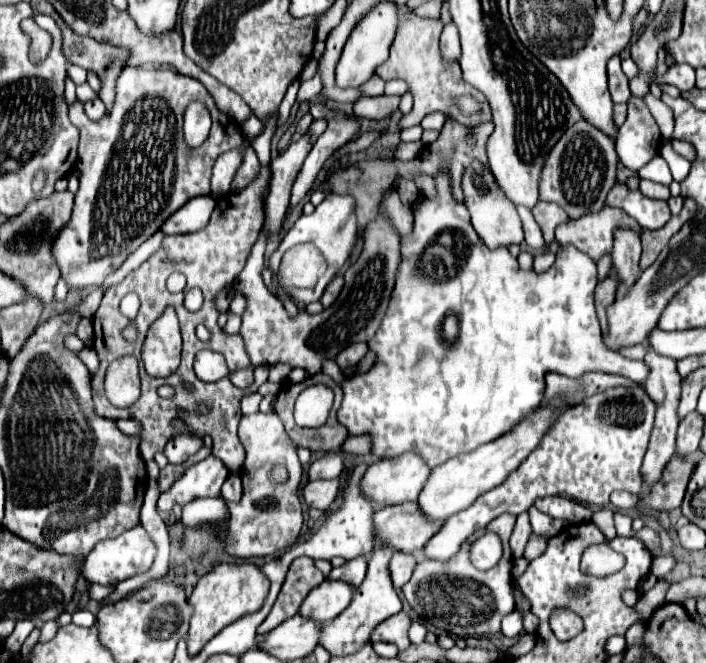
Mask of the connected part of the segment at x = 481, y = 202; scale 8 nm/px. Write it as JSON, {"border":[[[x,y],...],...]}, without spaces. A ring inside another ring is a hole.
{"border":[[[475,160],[469,168],[465,168],[465,176],[461,178],[461,190],[465,196],[465,206],[471,212],[471,224],[479,238],[489,246],[509,246],[509,244],[521,244],[523,242],[523,228],[521,228],[521,218],[509,200],[505,200],[505,194],[501,188],[497,188],[497,180],[493,180],[493,172],[489,166],[481,164]]]}

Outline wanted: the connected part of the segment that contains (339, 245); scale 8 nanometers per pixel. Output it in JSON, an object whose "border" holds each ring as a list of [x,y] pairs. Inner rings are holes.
{"border":[[[327,194],[325,200],[315,208],[313,214],[309,216],[301,216],[293,228],[283,236],[281,244],[277,246],[277,250],[269,256],[269,268],[273,272],[277,272],[279,268],[279,260],[283,256],[283,252],[295,244],[303,244],[303,242],[311,242],[315,244],[321,254],[325,256],[327,260],[327,272],[325,276],[317,282],[315,288],[289,288],[287,294],[293,298],[293,300],[299,300],[303,304],[311,304],[311,302],[317,302],[325,290],[325,286],[335,278],[335,274],[339,272],[339,268],[343,266],[343,262],[347,262],[351,250],[353,250],[353,244],[355,244],[355,234],[357,234],[357,224],[355,224],[355,200],[351,196],[339,196],[339,194]]]}

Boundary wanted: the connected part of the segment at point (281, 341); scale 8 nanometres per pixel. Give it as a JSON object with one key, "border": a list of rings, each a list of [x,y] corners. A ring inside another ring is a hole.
{"border":[[[381,214],[371,222],[363,236],[363,252],[359,254],[357,262],[349,266],[345,272],[345,286],[339,298],[325,308],[321,314],[311,316],[301,312],[295,320],[287,314],[281,300],[273,296],[261,278],[261,268],[265,264],[265,228],[257,238],[241,276],[237,276],[237,284],[233,288],[245,296],[245,312],[241,316],[241,338],[245,342],[245,350],[253,366],[261,364],[277,364],[287,362],[293,368],[303,368],[309,374],[321,372],[321,362],[325,358],[335,358],[337,352],[347,348],[353,342],[367,342],[375,336],[385,310],[387,302],[395,284],[395,274],[399,266],[399,236],[395,226],[383,218]]]}

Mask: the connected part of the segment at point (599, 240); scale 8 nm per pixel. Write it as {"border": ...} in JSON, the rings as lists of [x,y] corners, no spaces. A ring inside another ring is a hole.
{"border":[[[603,208],[601,212],[585,214],[577,220],[561,224],[555,232],[555,238],[559,244],[573,244],[597,262],[605,252],[611,252],[613,230],[617,226],[629,226],[637,232],[643,230],[629,214],[621,212],[619,208]]]}

